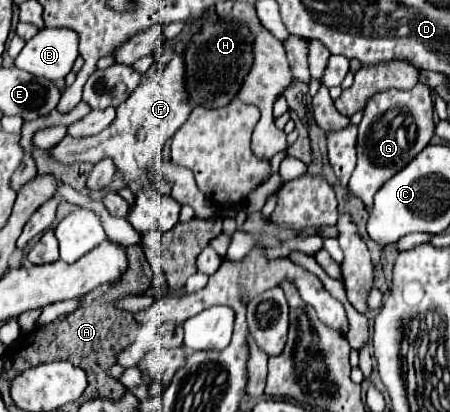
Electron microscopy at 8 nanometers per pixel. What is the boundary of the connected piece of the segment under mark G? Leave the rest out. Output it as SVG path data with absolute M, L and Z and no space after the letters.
M416 84L410 90L390 88L386 92L374 94L366 108L362 122L358 126L358 164L348 182L348 190L358 196L368 210L372 210L372 196L376 190L400 172L434 136L434 106L430 98L430 88Z

